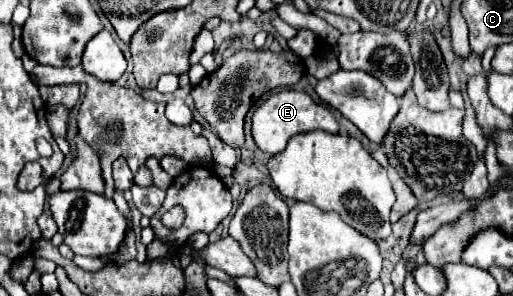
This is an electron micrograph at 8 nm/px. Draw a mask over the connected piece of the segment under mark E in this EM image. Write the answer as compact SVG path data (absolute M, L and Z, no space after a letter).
M297 90L275 92L253 114L253 140L269 156L283 152L289 138L293 138L301 132L311 132L311 130L327 130L331 134L339 134L339 124L337 124L333 112L325 104L315 102L305 92L297 92Z

